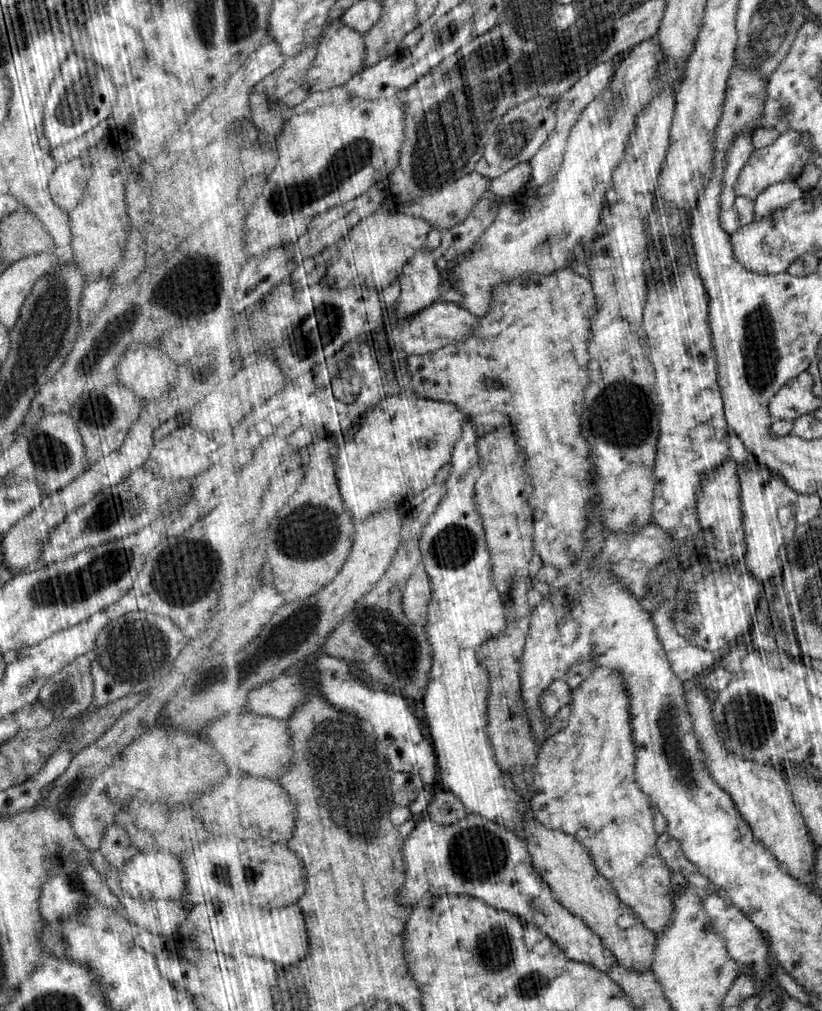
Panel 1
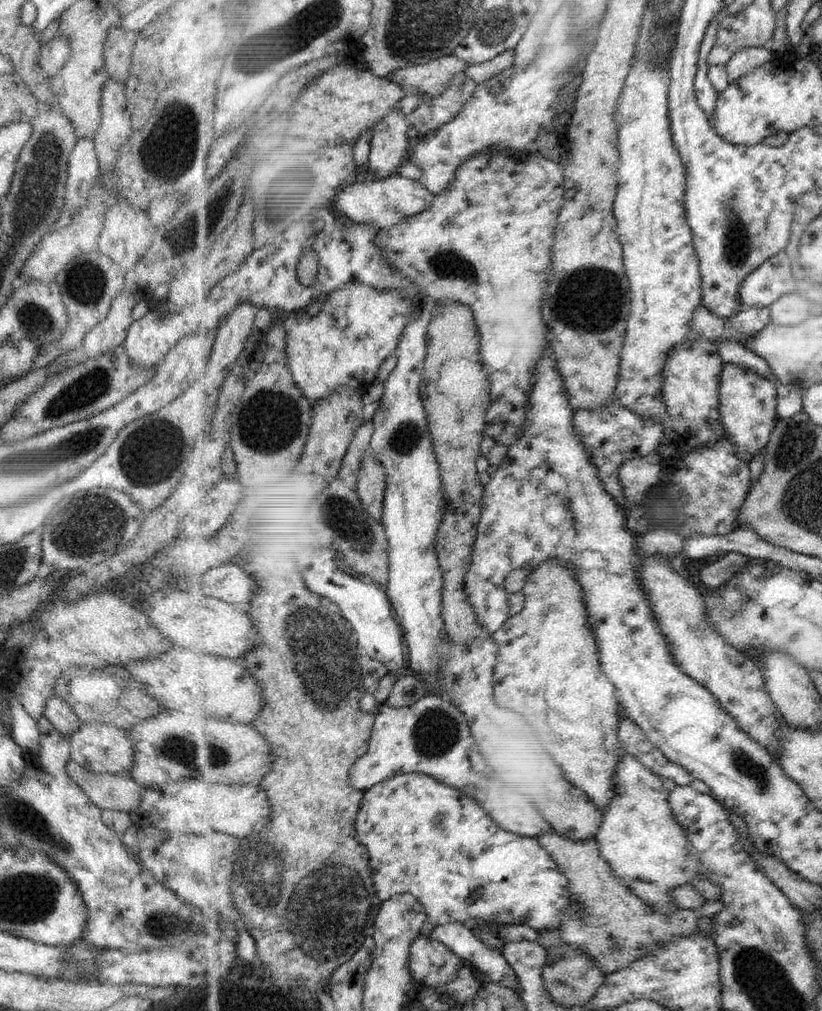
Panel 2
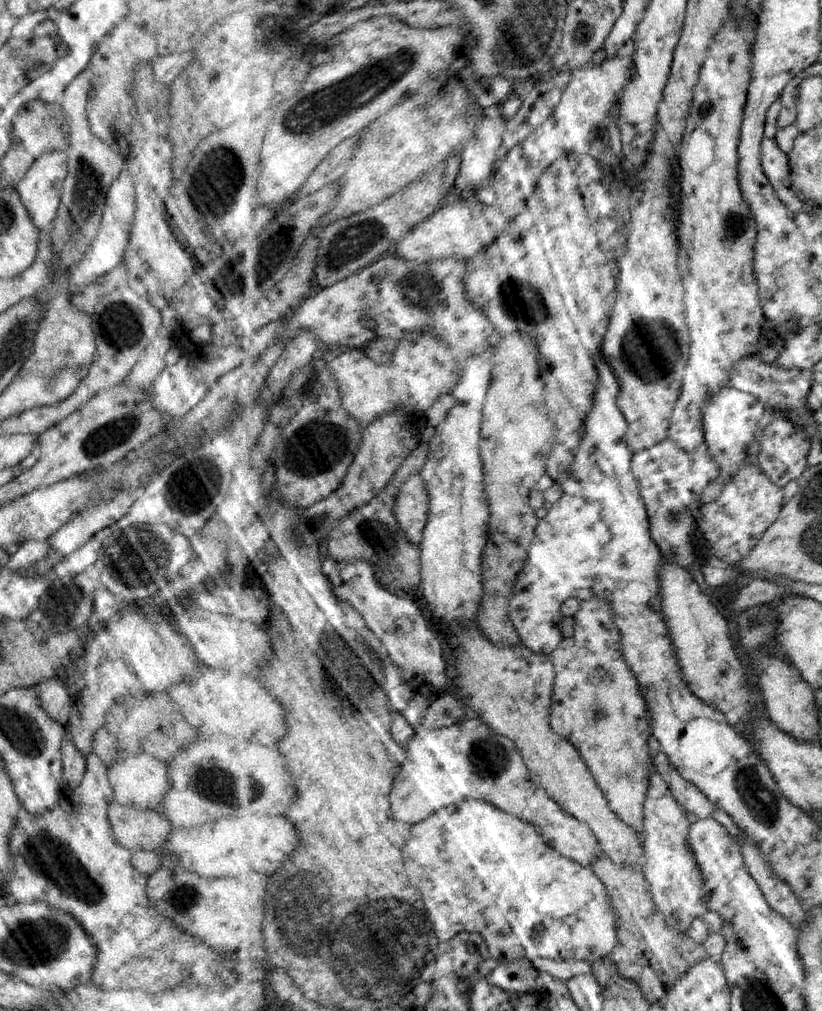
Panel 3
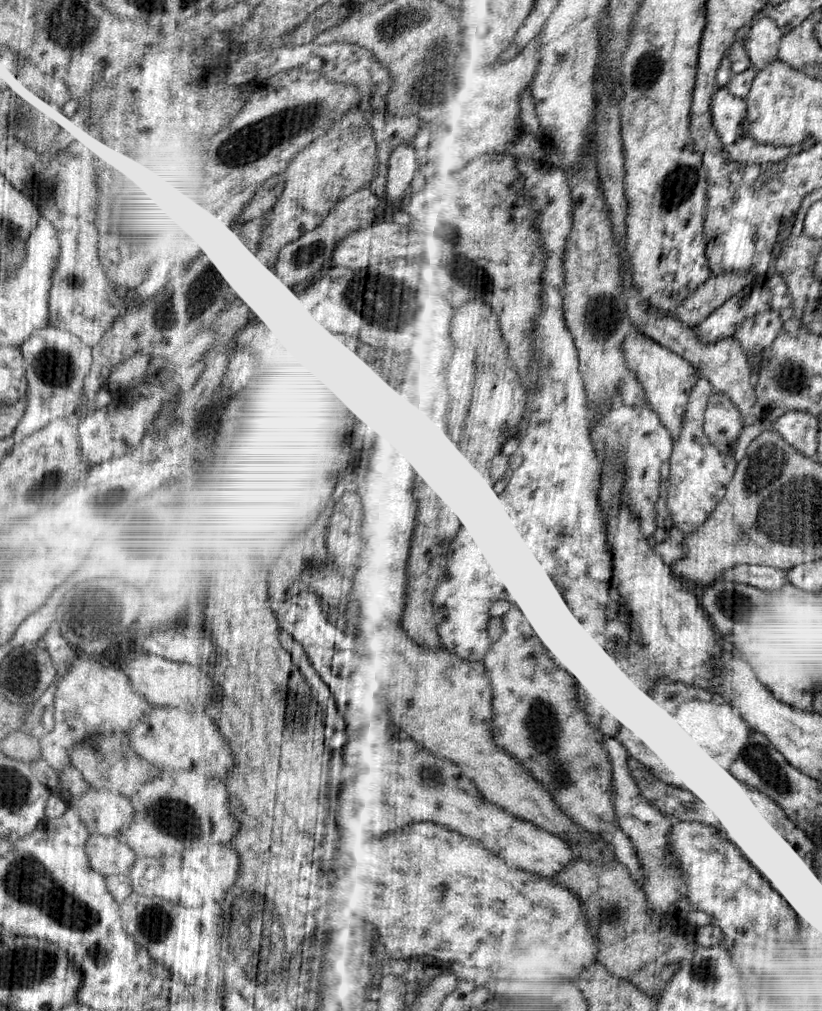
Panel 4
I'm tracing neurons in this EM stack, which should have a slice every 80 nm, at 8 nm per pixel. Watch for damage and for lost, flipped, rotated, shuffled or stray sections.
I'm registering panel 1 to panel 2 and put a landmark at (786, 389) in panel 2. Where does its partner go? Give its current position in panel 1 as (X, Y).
(801, 499)

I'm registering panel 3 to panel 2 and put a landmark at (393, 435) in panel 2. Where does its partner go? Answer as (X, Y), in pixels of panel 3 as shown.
(449, 468)

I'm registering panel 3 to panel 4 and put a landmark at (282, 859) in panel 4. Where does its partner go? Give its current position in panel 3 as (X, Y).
(331, 827)

